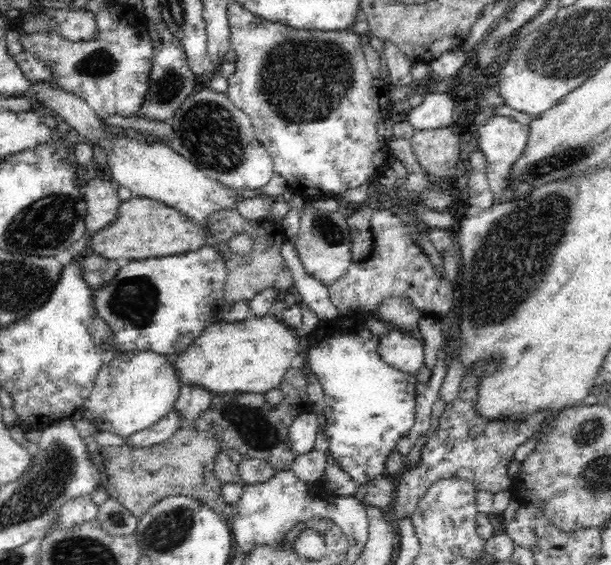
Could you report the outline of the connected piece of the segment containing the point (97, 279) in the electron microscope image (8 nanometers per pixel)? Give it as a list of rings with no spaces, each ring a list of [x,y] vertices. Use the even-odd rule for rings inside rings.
[[[92,251],[82,258],[82,278],[96,291],[106,287],[116,277],[121,266],[121,261],[108,259]]]

